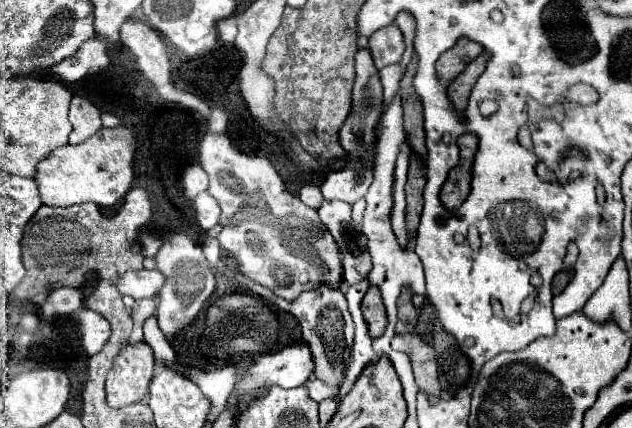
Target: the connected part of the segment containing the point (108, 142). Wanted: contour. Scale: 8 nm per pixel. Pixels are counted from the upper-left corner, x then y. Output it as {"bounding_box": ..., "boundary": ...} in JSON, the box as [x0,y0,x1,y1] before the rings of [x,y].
{"bounding_box":[36,125,138,207],"boundary":[[[124,125],[114,129],[102,127],[80,145],[58,147],[54,153],[50,153],[50,157],[40,161],[38,167],[36,183],[42,195],[42,203],[54,207],[68,207],[90,201],[100,207],[112,207],[128,193],[132,185],[136,147],[138,145],[132,131]]]}

